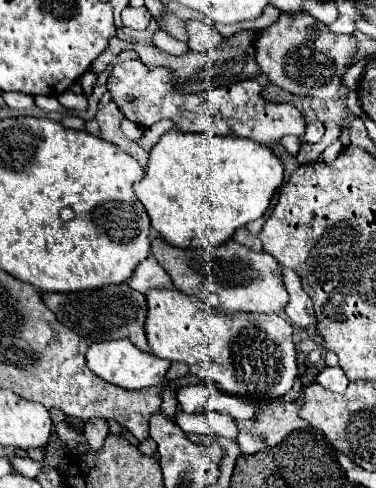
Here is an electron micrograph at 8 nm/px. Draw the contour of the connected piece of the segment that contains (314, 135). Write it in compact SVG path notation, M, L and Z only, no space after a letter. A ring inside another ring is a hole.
M311 122L307 124L307 132L305 132L305 140L307 142L319 142L325 134L325 126L323 122Z

